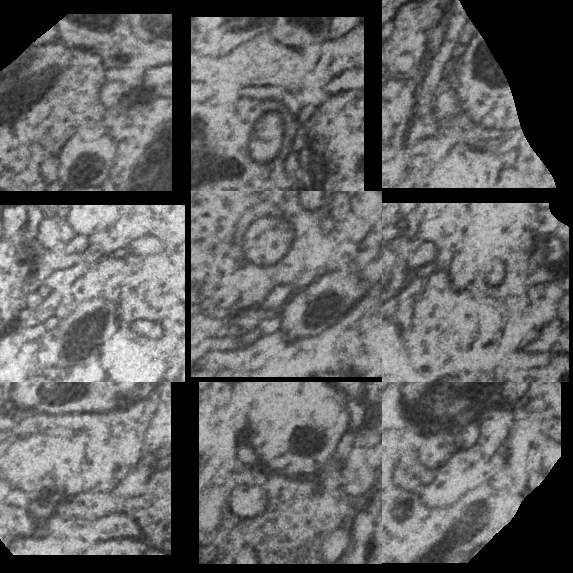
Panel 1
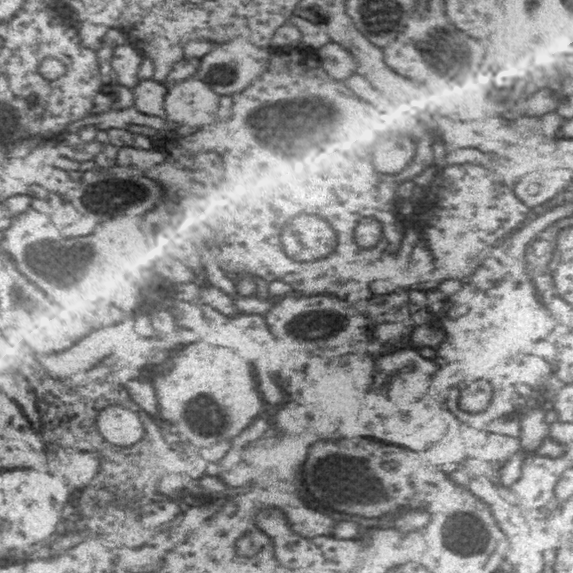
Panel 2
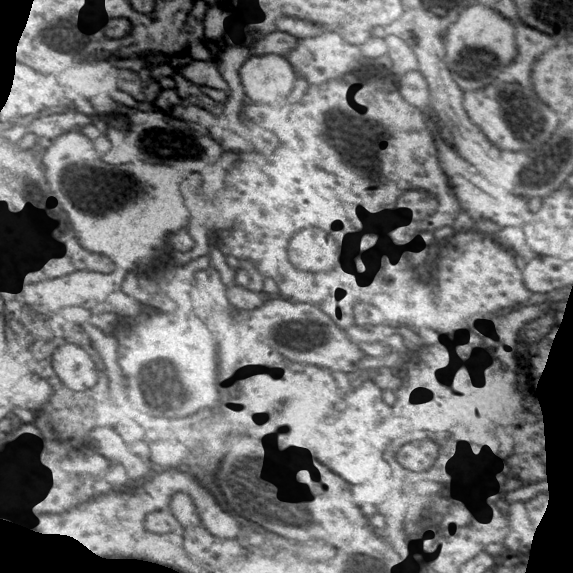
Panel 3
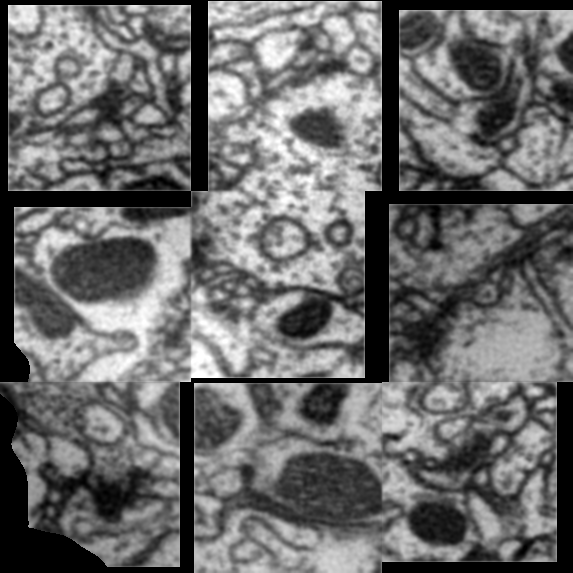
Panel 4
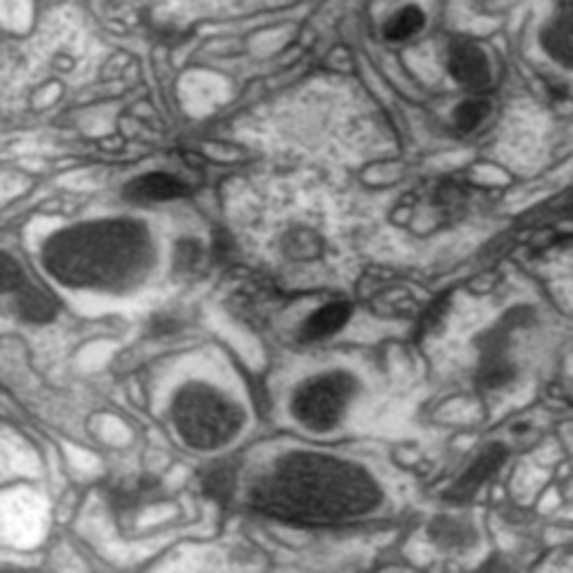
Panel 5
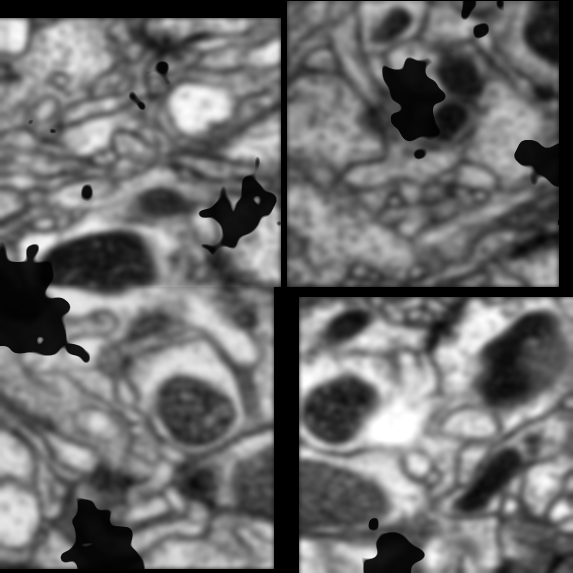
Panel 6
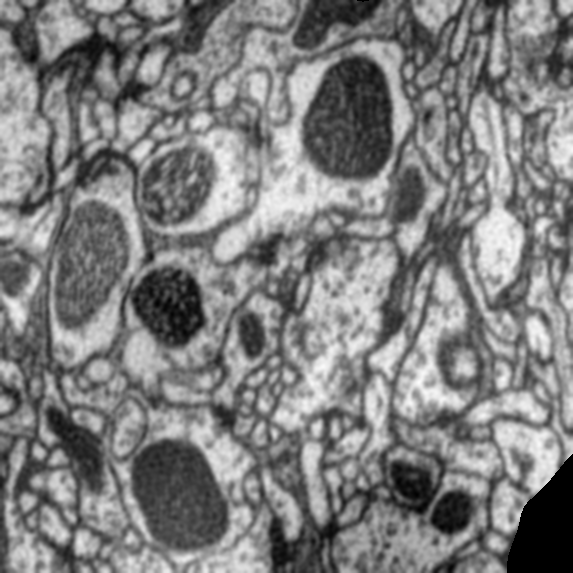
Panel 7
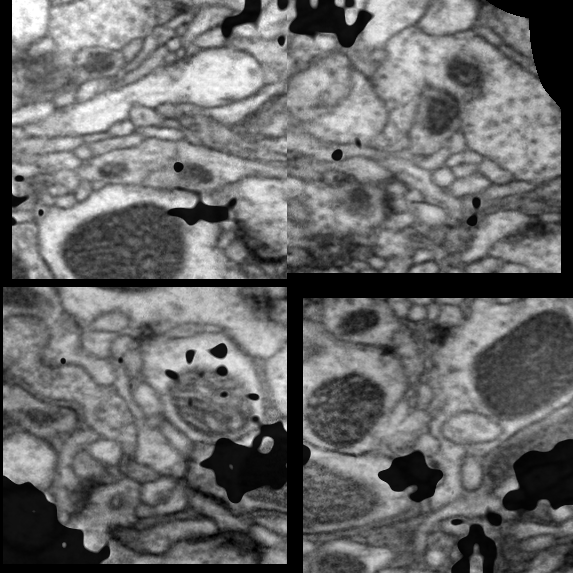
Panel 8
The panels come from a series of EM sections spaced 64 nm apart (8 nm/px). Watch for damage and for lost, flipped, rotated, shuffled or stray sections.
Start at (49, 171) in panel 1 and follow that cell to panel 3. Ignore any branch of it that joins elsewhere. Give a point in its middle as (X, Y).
(292, 25)

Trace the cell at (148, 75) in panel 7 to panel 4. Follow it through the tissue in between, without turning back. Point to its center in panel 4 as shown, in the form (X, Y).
(69, 460)

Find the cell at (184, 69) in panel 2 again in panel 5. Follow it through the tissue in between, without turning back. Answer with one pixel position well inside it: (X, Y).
(231, 45)

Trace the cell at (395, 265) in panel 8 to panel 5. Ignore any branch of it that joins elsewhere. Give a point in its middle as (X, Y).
(389, 296)

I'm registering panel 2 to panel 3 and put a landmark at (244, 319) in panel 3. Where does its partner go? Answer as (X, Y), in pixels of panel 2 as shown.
(266, 326)

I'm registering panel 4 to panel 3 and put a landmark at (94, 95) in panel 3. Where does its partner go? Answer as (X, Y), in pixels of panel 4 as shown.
(50, 171)

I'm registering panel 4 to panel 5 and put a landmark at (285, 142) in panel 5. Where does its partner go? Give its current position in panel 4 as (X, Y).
(301, 143)

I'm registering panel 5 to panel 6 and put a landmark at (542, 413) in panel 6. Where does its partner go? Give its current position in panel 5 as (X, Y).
(530, 403)

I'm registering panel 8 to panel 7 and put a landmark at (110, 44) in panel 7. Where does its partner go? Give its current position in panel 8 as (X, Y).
(84, 496)

